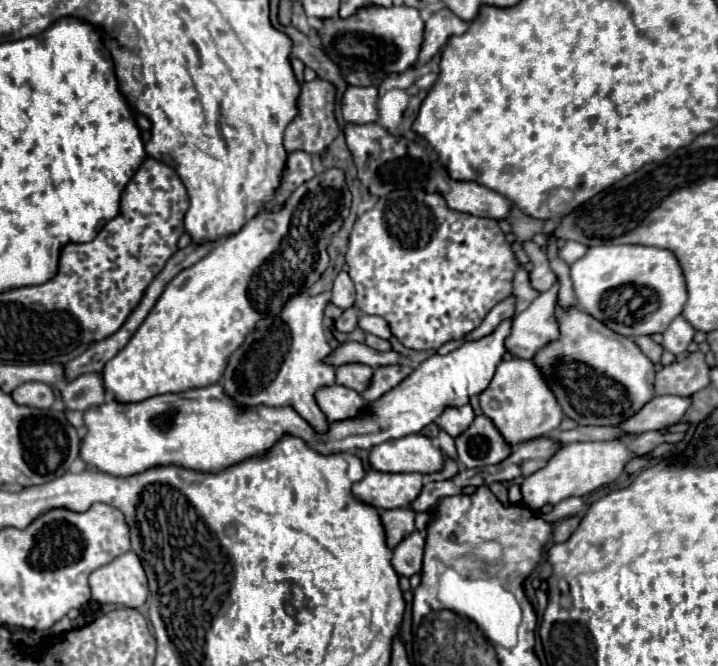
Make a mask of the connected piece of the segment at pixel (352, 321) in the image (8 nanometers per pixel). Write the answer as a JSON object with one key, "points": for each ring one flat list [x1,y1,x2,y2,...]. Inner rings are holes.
{"points":[[355,306,347,308,347,310,341,314,341,318,335,320,335,330,337,330,337,332,353,332,353,330,357,328,359,316,361,316,361,312,359,312]]}

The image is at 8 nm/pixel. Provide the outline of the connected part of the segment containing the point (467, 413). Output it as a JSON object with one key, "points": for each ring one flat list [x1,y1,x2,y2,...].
{"points":[[467,404,467,406,461,406,461,408,447,408,439,418,437,418,437,424,439,428,443,428,447,434,451,434,453,438,459,436,463,430,467,430,467,426,473,422,475,418,475,412,473,408]]}

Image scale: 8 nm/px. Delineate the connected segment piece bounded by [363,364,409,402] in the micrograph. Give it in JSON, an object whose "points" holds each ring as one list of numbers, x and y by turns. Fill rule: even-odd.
{"points":[[395,364,395,366,377,368,375,374,373,374,373,380,371,380,371,386,363,392,363,398,367,402,375,402,407,376,409,376,409,366,407,364]]}

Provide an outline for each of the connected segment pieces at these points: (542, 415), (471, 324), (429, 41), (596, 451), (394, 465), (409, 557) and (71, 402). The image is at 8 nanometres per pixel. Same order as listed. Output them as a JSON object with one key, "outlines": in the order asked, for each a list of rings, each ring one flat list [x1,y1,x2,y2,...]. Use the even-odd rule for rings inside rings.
{"outlines":[[[523,358,503,360,495,370,489,388,481,394,479,400,483,402,481,406,483,414,491,418,503,440,511,446,545,436,547,432,557,428,565,418,559,402,555,402,555,394,551,394,551,388,547,386,547,382,543,382,543,374,539,374,539,366,535,366,533,360],[491,398,501,400,501,406,497,410,489,406]],[[393,190,387,196,379,198,375,208,367,210,365,214,361,214,357,218,357,222,353,224,351,236,349,236,349,250,345,254,347,266,349,266,349,276,355,284,357,290,357,300,355,306,365,314,375,314,381,316,389,322,391,334,405,346,405,348,413,348,413,350,437,350,441,344,451,342,451,340,463,340,467,334,471,334,471,330,475,330,477,326,481,326,483,318,489,314,489,310,493,306,497,306,501,300,505,300,507,296,511,296,513,292,513,276,519,270,519,260,515,258,515,252,511,248,511,244,507,242,503,230,497,226,495,220,489,218,477,218,471,214,463,214,463,212,455,212,447,206,447,202,443,200,441,194,429,194,425,190],[459,222,461,228,455,232,451,230,451,226]],[[443,8,443,10,435,12,425,22,425,42,423,42,417,66,429,62,441,50,441,46,445,46,445,42,451,36,463,34,467,28,469,28,469,24,463,22,461,18,457,18,449,8]],[[621,440,613,442,573,442,573,444,563,444,555,456,547,462,545,468,539,472,527,476,521,484,523,492,523,502,531,510,539,510,545,504,557,504,569,496,585,496,613,480,617,480,625,464,631,460,631,450]],[[421,432,373,446,369,456,371,468,379,472,433,474,443,468,443,462,445,456,441,448,437,448,433,440]],[[415,530,393,550,393,568,401,576,413,576,423,568,425,538]],[[83,374,61,390,65,412,85,412,91,406,103,404,105,388,99,374]]]}

